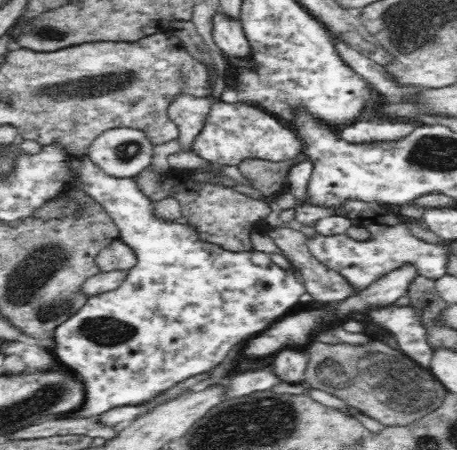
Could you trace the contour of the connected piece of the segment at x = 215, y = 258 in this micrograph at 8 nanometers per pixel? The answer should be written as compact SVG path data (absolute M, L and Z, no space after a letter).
M83 155L81 159L77 159L73 163L73 187L82 187L87 194L95 198L105 211L113 218L115 224L119 228L119 234L121 234L121 240L127 243L129 247L135 250L137 256L136 264L128 270L127 279L113 291L104 291L97 295L90 295L86 298L86 302L81 306L81 309L77 310L77 313L71 314L65 321L62 321L59 325L56 325L51 331L52 334L52 347L51 354L60 363L60 366L71 367L70 371L77 371L76 375L83 377L85 381L85 389L87 389L87 399L85 404L75 411L70 413L71 417L93 417L101 416L105 413L111 412L113 409L127 408L128 405L131 408L141 408L144 405L153 404L159 397L167 394L173 387L181 384L183 381L189 380L189 377L195 377L201 375L201 373L209 373L213 371L217 365L222 363L225 359L225 355L229 353L229 349L241 341L249 341L253 335L265 331L273 321L277 321L285 311L289 311L295 304L299 304L299 297L306 293L302 282L297 280L293 275L293 270L285 270L284 268L276 265L271 260L271 255L266 252L260 252L253 250L241 250L237 253L233 251L225 251L218 245L211 245L206 241L203 241L199 237L199 230L195 226L186 223L175 223L174 220L169 218L163 218L157 216L155 213L155 200L151 200L138 185L138 179L134 177L128 178L115 178L109 175L105 175L101 172L93 163L90 163L90 159Z

